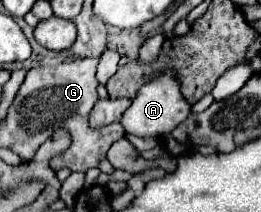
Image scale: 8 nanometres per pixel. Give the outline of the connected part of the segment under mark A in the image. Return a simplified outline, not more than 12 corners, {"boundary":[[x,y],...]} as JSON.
{"boundary":[[178,77],[138,89],[120,125],[138,137],[170,133],[188,115]]}

